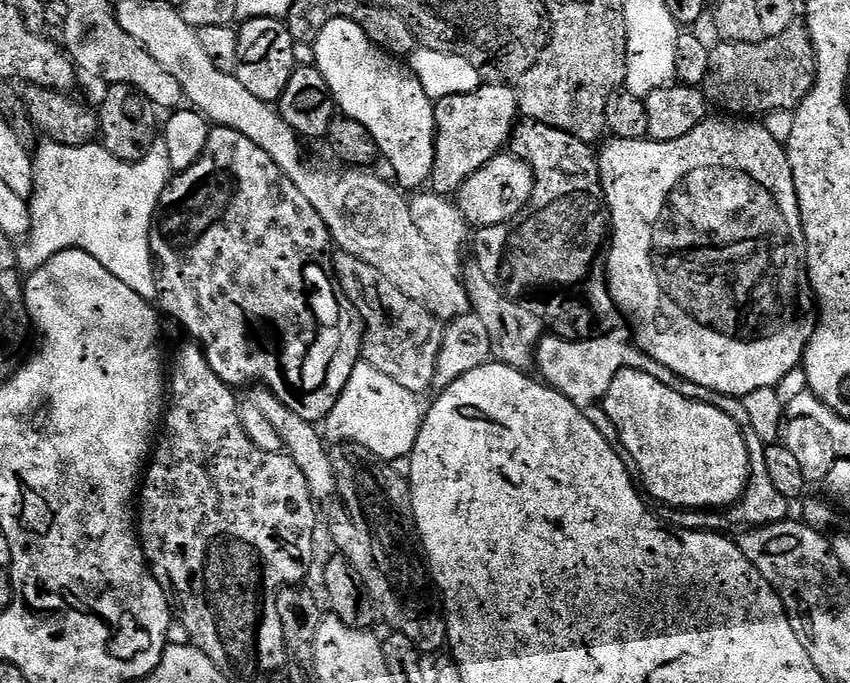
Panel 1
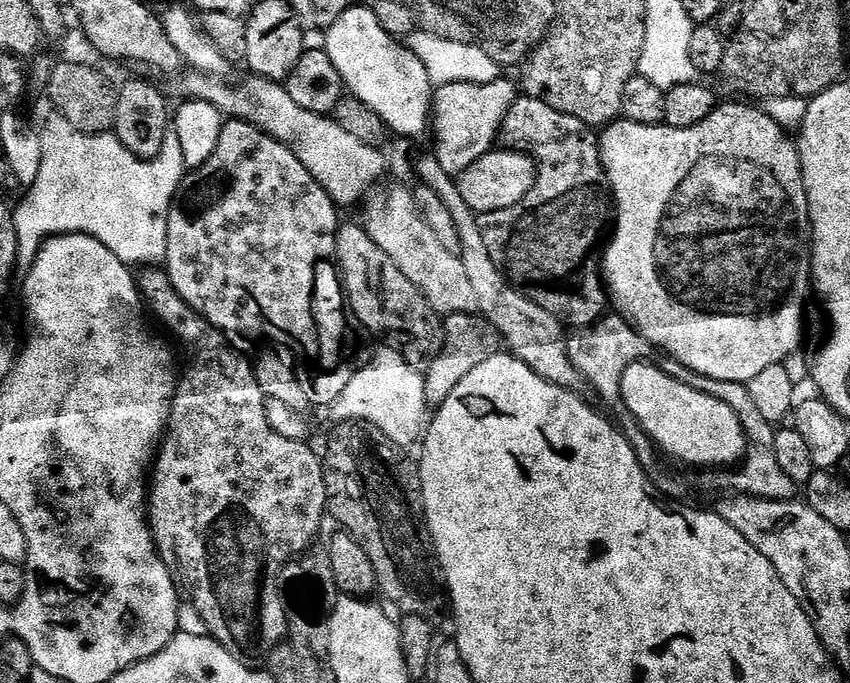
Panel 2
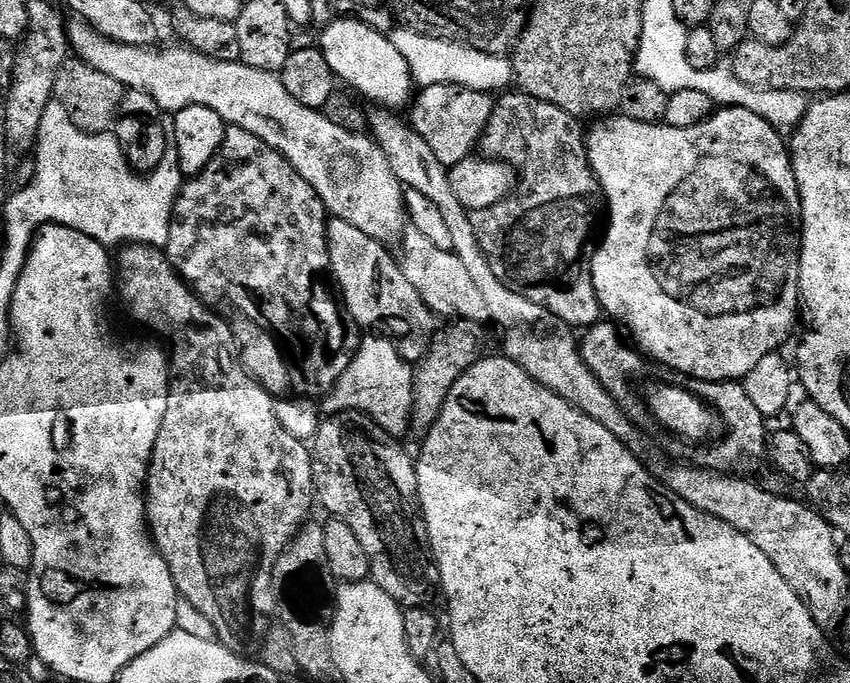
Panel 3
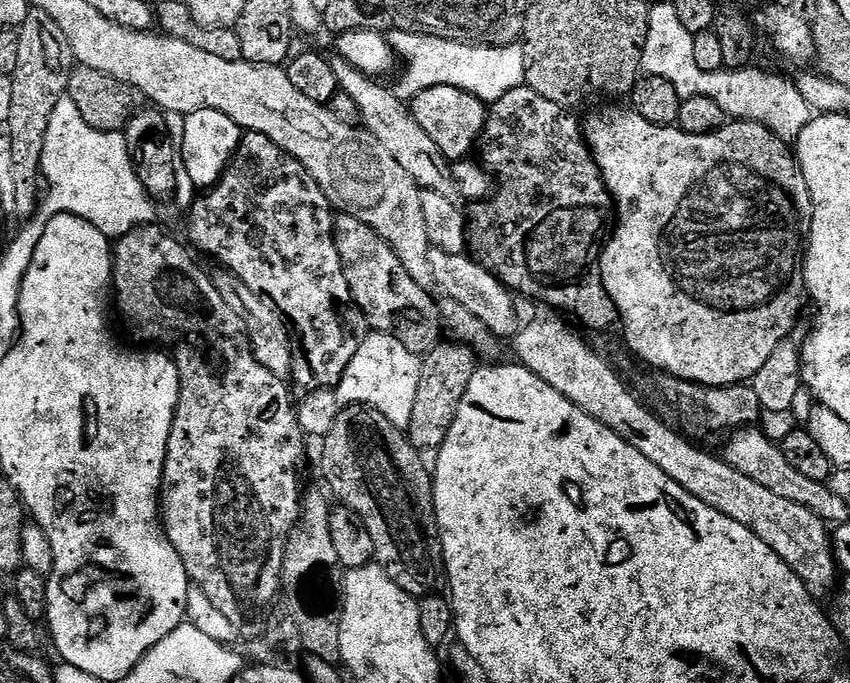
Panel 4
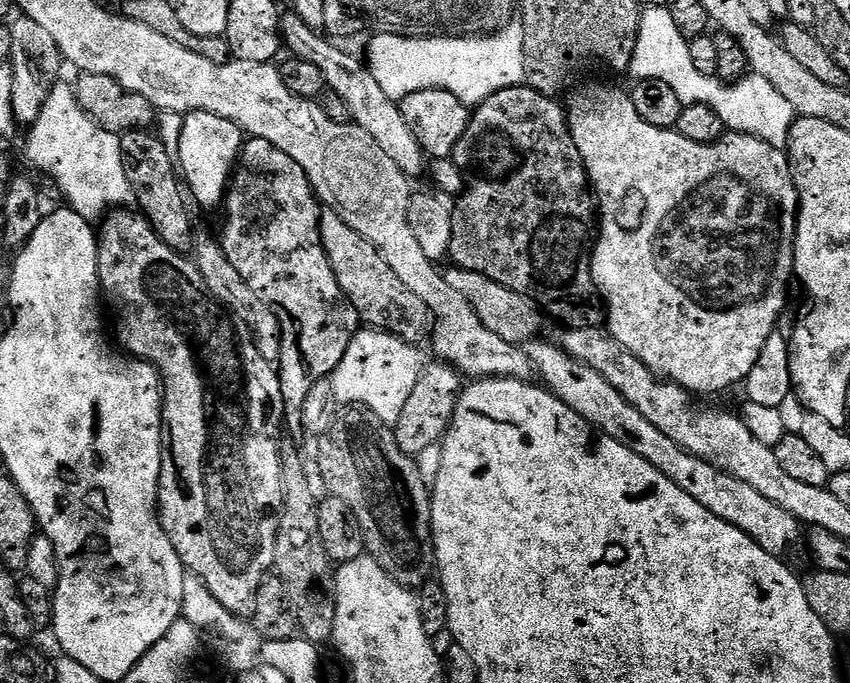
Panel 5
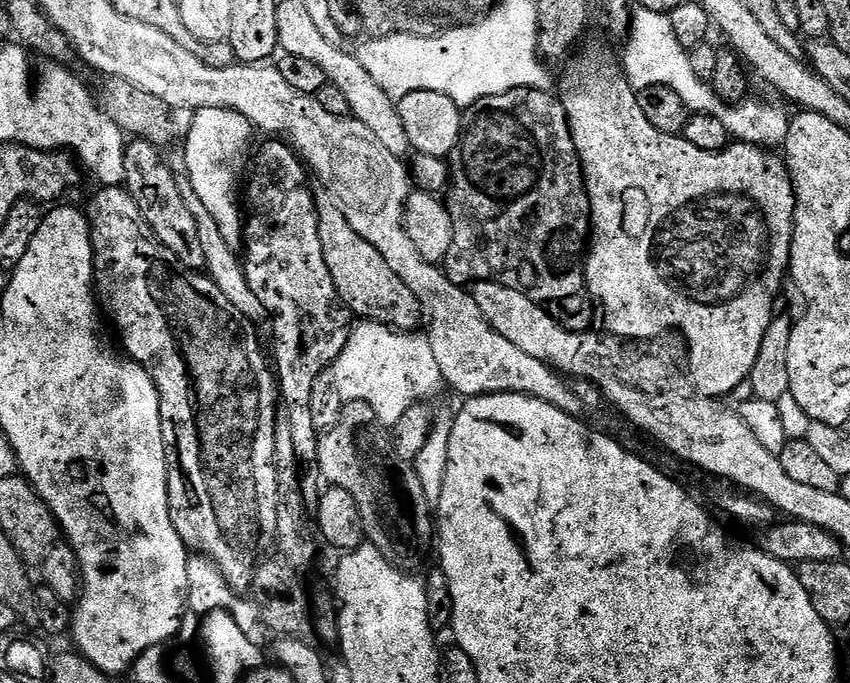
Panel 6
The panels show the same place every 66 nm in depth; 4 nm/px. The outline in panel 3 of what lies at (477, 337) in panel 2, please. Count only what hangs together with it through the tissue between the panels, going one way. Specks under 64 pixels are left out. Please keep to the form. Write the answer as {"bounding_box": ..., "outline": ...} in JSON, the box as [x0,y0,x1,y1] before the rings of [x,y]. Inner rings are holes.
{"bounding_box":[411,326,480,434],"outline":[[[458,326],[440,333],[438,340],[425,351],[425,356],[413,371],[411,429],[419,434],[427,433],[440,419],[440,412],[449,399],[450,390],[458,378],[480,358],[478,340],[474,333]]]}

